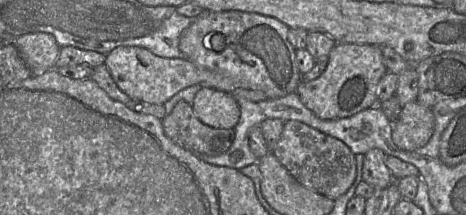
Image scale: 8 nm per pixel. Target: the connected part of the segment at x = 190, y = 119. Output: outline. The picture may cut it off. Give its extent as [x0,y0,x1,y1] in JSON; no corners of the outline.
[161,101,234,156]

